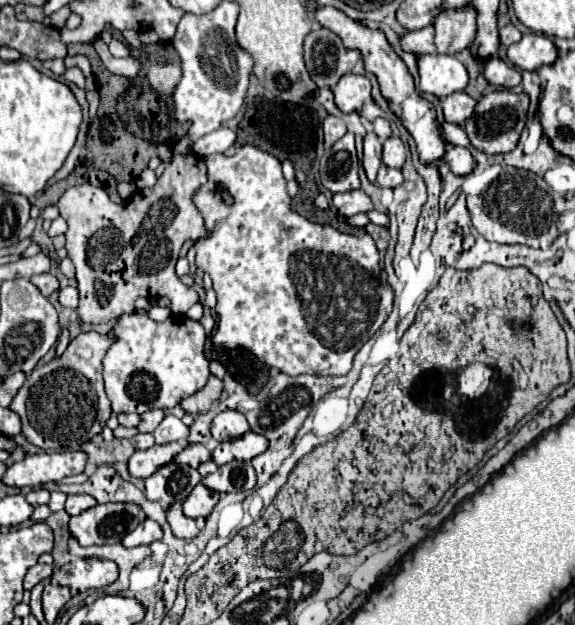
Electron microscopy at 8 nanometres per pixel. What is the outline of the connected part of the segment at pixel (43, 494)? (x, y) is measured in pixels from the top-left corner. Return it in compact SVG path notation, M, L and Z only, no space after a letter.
M36 489L36 491L30 491L26 495L26 501L32 505L32 507L38 507L38 505L44 505L50 501L50 491L48 489Z

